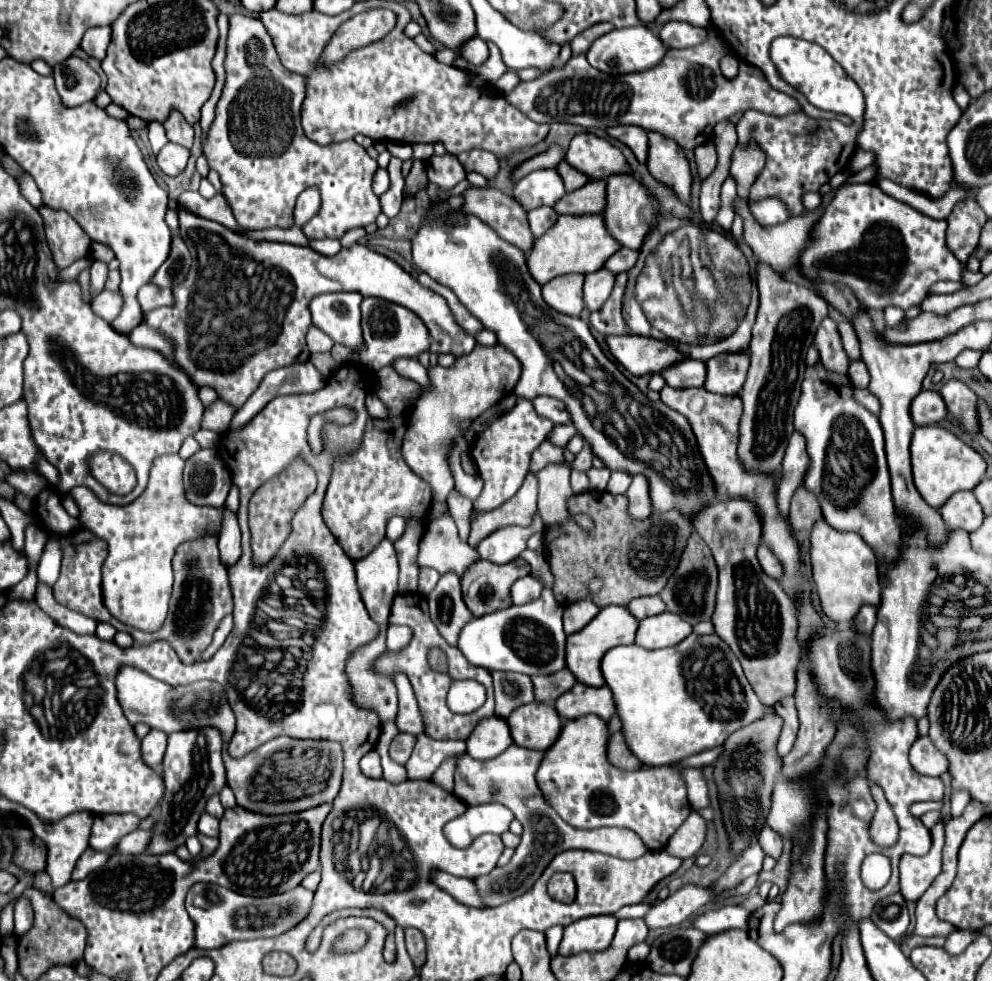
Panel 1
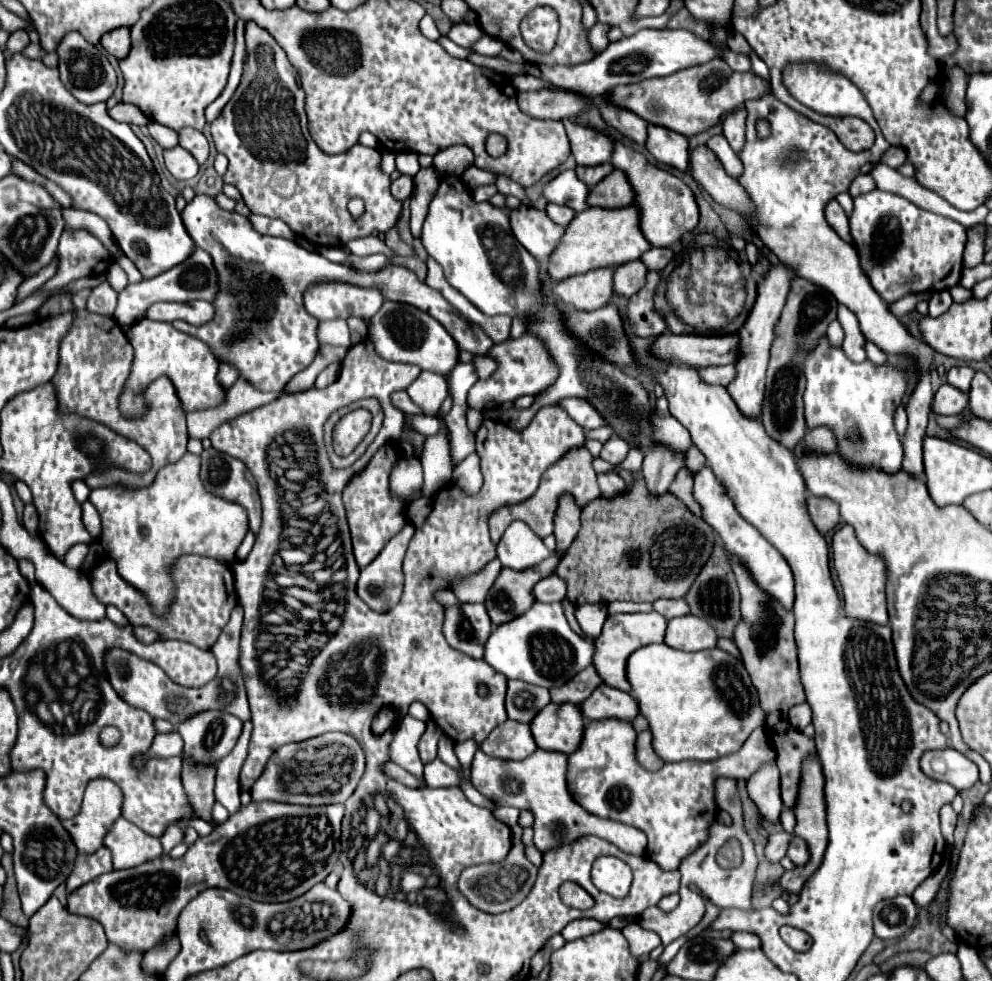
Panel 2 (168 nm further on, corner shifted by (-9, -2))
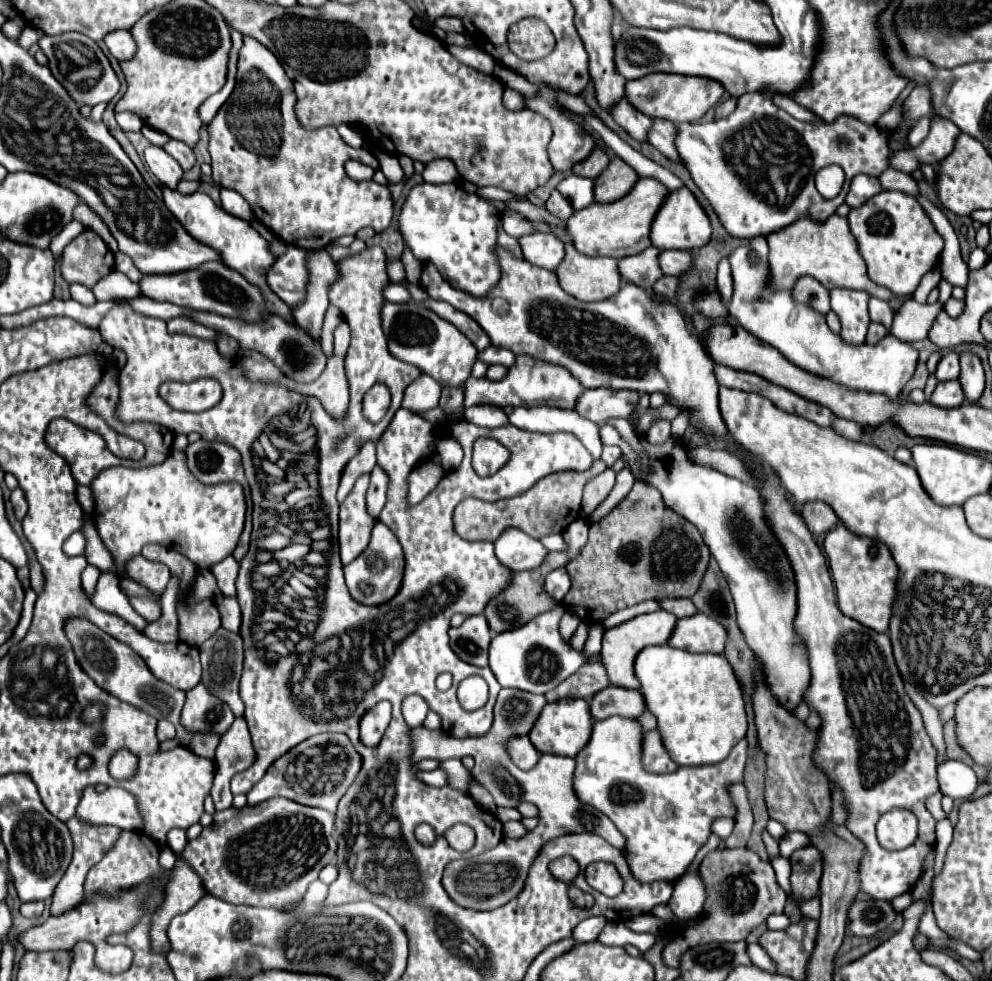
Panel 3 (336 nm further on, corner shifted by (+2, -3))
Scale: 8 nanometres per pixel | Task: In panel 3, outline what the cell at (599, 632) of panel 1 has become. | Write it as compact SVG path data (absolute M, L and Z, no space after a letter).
M657 610L653 614L641 614L641 616L635 616L633 620L627 620L619 626L613 626L609 630L605 630L603 634L603 648L601 648L601 664L605 666L607 670L607 676L609 676L609 682L619 686L619 688L629 688L629 690L637 690L639 688L639 682L633 674L633 660L637 656L637 652L645 646L655 646L655 644L665 644L667 638L671 636L673 632L673 626L675 626L677 618L673 618L671 614L663 612L663 610Z

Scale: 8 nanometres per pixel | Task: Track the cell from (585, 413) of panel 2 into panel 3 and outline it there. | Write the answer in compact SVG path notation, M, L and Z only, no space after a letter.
M593 388L583 390L577 398L573 410L591 420L593 424L605 424L609 418L627 418L637 406L639 394L633 390L613 390L613 388Z

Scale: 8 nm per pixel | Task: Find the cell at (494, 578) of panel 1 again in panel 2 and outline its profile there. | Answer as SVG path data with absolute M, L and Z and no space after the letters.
M554 551L544 563L530 567L526 571L512 571L512 569L502 569L500 577L496 579L492 591L488 593L486 599L486 611L492 619L494 625L508 623L516 619L518 615L526 613L534 605L534 585L552 575L560 563L560 559L566 553Z

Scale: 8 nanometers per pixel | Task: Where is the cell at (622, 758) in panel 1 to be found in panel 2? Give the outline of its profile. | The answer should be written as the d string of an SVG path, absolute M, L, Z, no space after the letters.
M642 731L638 733L638 749L636 749L636 757L640 761L640 765L648 771L658 771L664 761L656 755L654 747L652 747L652 733L650 731Z

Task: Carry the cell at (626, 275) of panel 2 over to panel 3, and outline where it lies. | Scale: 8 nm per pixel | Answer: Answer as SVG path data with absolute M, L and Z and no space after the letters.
M647 248L635 256L621 258L619 268L621 268L621 278L625 284L637 284L639 288L649 290L657 278L661 278L661 270L657 264L657 248Z

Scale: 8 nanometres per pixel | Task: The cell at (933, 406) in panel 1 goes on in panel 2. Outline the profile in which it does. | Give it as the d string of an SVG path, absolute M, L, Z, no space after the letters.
M942 385L936 393L934 393L934 403L932 403L932 411L940 413L940 415L958 415L968 407L968 395L958 391L952 385Z

